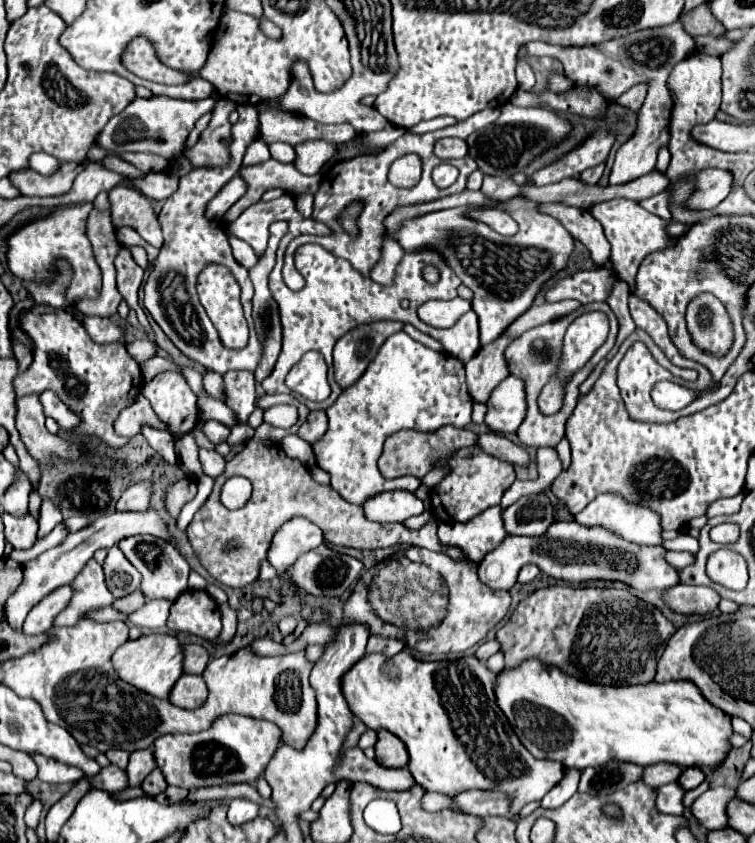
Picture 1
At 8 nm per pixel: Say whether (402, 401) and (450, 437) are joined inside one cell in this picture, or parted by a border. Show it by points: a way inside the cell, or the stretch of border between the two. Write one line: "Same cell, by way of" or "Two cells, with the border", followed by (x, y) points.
Two cells, with the border (381, 454), (385, 440), (391, 434), (404, 429), (436, 432), (443, 428), (443, 426), (454, 426), (460, 429), (467, 428)

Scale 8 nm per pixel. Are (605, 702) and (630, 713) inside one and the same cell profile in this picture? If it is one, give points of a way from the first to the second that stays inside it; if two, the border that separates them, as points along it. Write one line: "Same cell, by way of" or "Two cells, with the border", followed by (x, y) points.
Same cell, by way of (618, 708)

